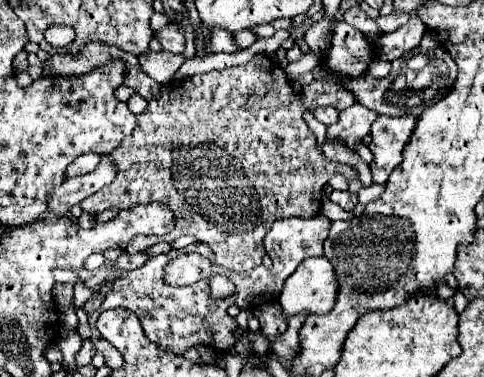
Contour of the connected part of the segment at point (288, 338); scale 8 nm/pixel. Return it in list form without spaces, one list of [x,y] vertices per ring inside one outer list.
[[[298,314],[298,316],[292,316],[288,320],[288,328],[284,334],[280,334],[278,342],[270,346],[270,352],[276,352],[276,358],[294,358],[296,352],[298,352],[298,330],[300,326],[304,324],[306,320],[306,314]]]

